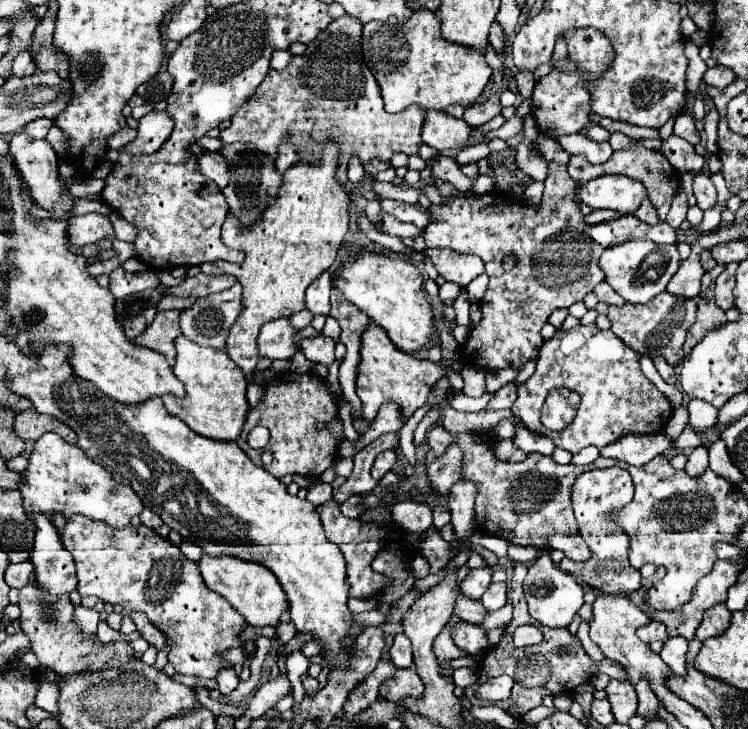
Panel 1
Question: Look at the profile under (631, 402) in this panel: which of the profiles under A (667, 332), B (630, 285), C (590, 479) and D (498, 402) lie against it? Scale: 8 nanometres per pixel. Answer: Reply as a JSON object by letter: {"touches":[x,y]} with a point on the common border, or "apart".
{"A":{"touches":[624,343]},"B":"apart","C":"apart","D":{"touches":[515,398]}}

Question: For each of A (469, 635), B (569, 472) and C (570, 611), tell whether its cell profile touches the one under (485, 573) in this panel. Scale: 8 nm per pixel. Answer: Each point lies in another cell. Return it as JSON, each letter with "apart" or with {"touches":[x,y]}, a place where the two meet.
{"A":"apart","B":"apart","C":"apart"}

